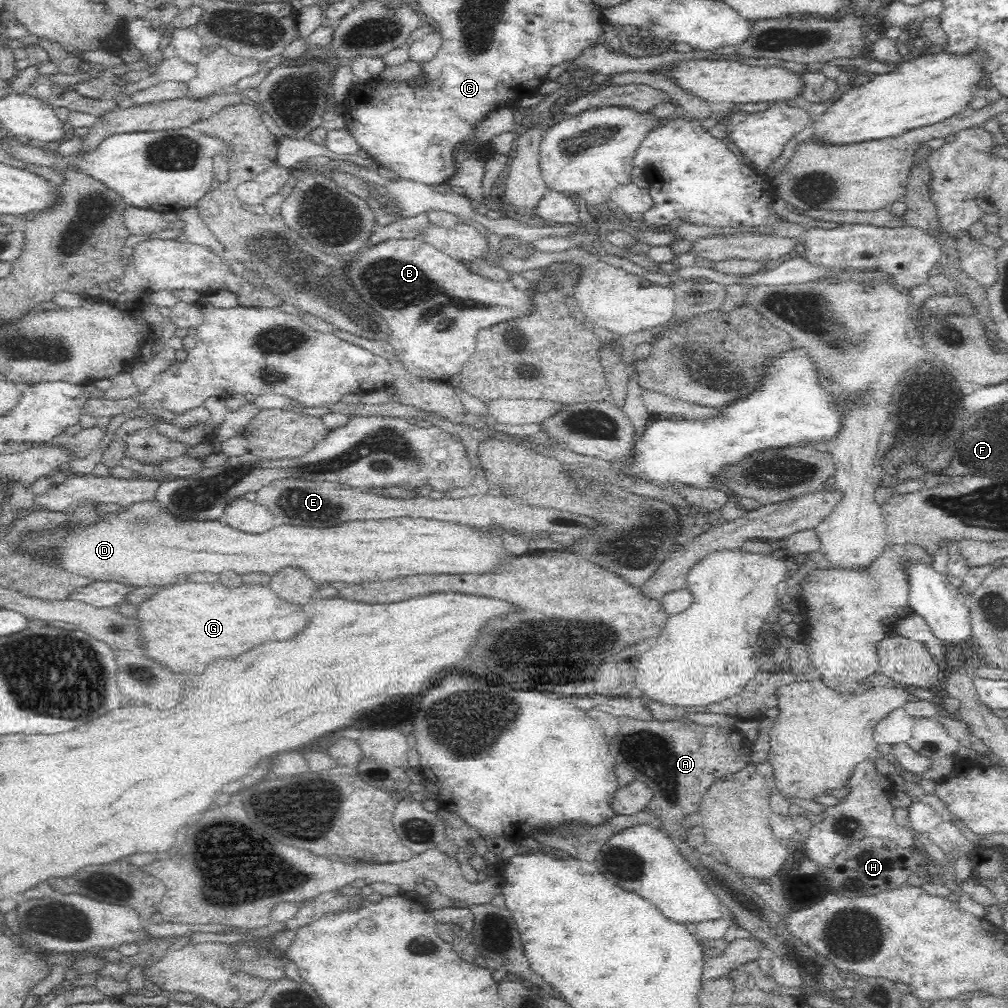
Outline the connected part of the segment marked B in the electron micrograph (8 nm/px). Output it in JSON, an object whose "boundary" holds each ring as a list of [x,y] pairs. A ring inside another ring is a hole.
{"boundary":[[[418,238],[385,240],[368,247],[347,268],[347,279],[357,288],[368,307],[384,317],[389,332],[387,342],[393,345],[396,358],[410,374],[428,381],[449,382],[450,376],[460,373],[475,351],[476,334],[482,328],[536,312],[534,300],[512,282],[493,281],[472,273],[464,263]]]}

